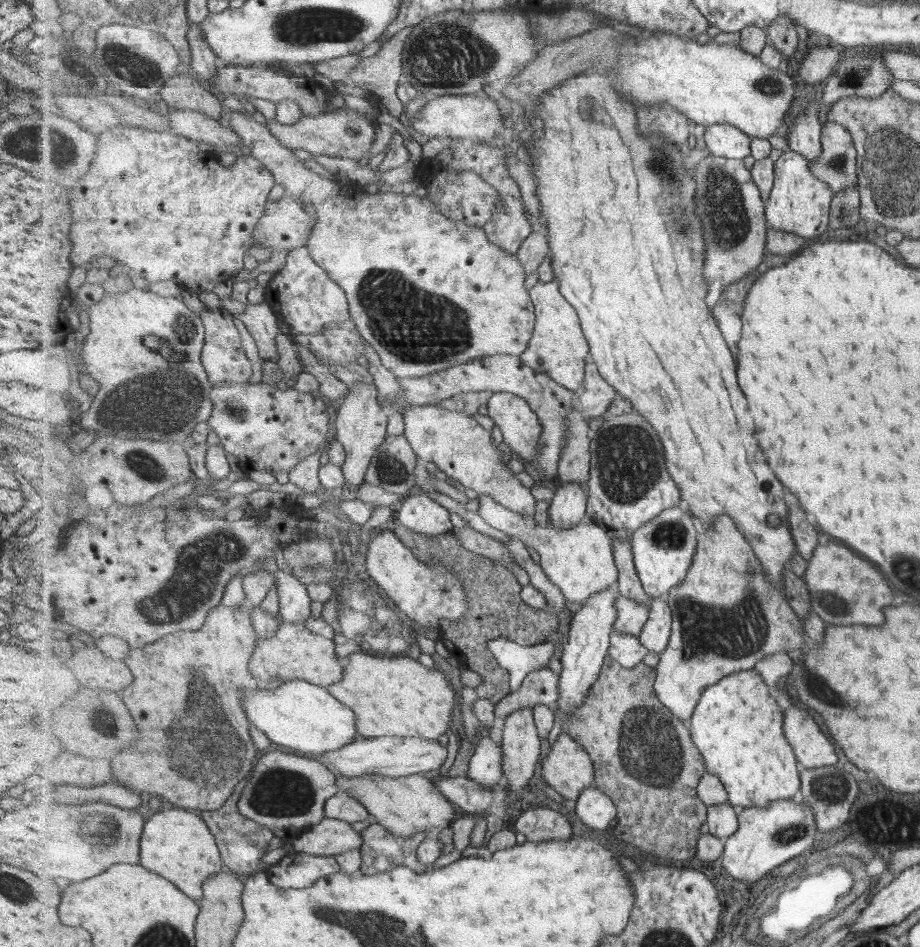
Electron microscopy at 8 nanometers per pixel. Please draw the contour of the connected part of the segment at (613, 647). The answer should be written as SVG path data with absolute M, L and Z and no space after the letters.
M619 631L613 632L608 655L625 668L635 668L645 660L648 652L639 637Z

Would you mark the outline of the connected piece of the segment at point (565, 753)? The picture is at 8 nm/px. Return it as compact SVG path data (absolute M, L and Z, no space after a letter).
M563 732L543 761L544 782L565 799L577 802L582 792L595 786L595 764L589 752Z

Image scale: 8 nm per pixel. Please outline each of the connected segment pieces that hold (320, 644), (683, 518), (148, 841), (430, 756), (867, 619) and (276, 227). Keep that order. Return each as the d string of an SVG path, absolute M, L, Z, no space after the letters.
M283 622L271 637L260 637L249 667L251 674L262 684L275 677L282 681L293 678L305 679L316 685L328 687L345 677L344 661L337 658L333 639L317 634L306 623Z
M675 506L675 508L663 510L654 522L645 524L634 533L631 544L635 566L644 590L653 598L667 596L675 586L684 582L689 574L698 546L698 534L693 521L694 517L685 507Z
M167 808L151 814L141 839L141 864L173 881L181 892L198 902L204 898L205 879L226 870L209 826L201 816L189 809Z
M359 737L339 750L325 752L321 760L329 761L329 765L333 765L336 772L347 777L361 777L369 773L404 777L441 768L447 760L447 754L449 750L443 744L439 744L439 740L427 737Z
M823 544L815 548L803 578L808 592L813 594L813 608L831 624L883 624L885 604L891 602L891 590L885 584L885 574L878 566L859 558L851 548Z
M284 195L275 202L271 200L267 202L265 214L253 230L253 238L262 246L270 247L274 253L280 250L293 251L293 249L307 246L307 238L311 234L311 228L313 228L316 217L315 213L309 216L305 212L305 204L301 204L299 198Z

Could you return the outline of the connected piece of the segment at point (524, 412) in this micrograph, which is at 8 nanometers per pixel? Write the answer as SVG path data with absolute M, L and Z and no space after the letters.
M493 393L487 404L488 416L503 434L503 443L526 465L539 456L543 434L541 421L531 405L513 393Z

